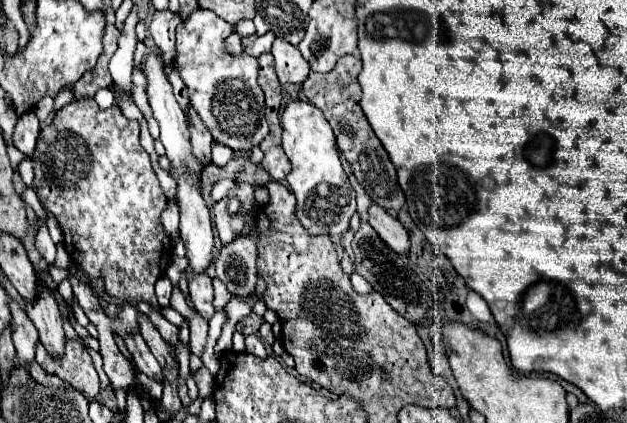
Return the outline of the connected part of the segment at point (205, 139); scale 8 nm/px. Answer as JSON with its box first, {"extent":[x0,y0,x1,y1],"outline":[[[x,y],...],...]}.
{"extent":[190,108,212,162],"outline":[[[190,108],[190,116],[192,116],[192,124],[190,124],[190,134],[192,134],[192,148],[196,158],[202,162],[204,158],[210,162],[210,146],[212,146],[212,136],[210,132],[204,128],[204,124],[198,120],[196,112]]]}

